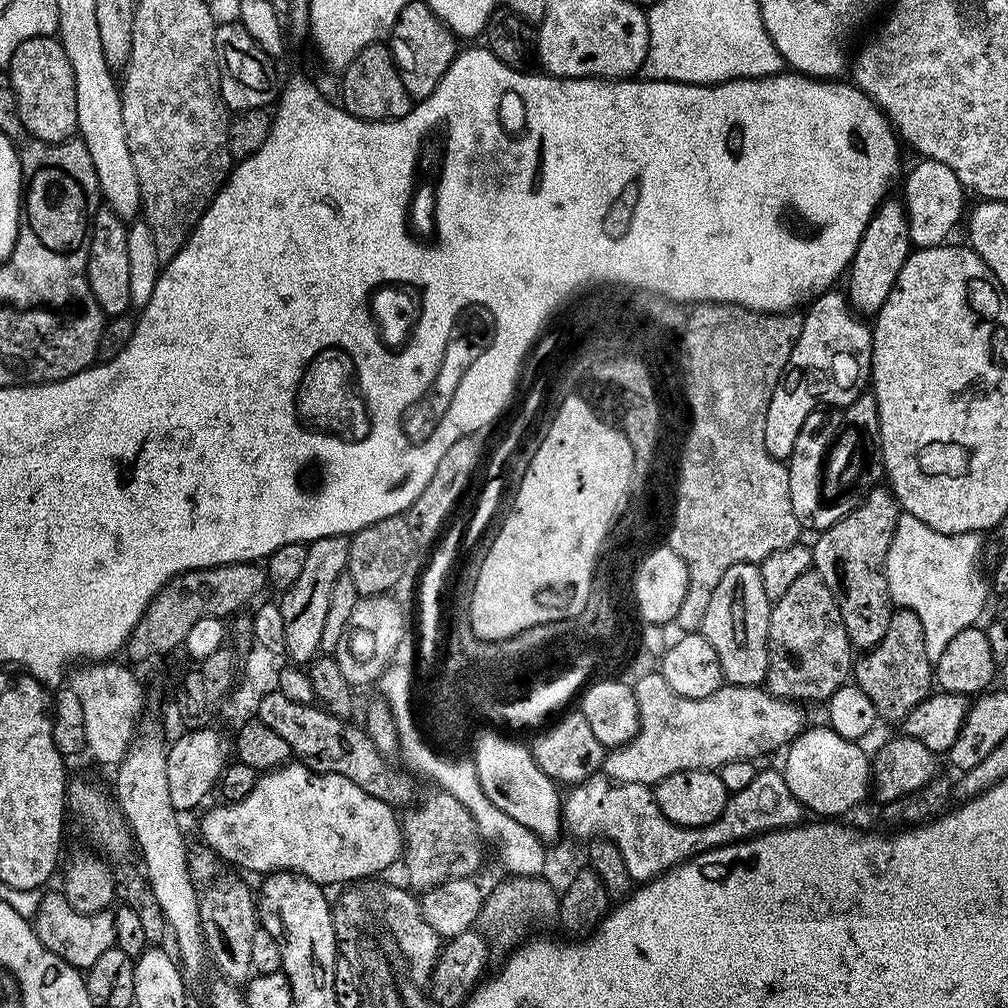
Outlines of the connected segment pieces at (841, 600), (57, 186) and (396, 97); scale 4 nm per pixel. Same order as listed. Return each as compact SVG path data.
M887 487L867 489L866 495L868 497L853 512L845 511L844 517L819 533L815 537L816 544L811 545L812 568L820 575L822 582L826 582L830 594L834 594L846 634L856 650L867 650L882 642L890 626L894 605L884 567L896 519L902 515L896 497Z
M56 167L41 168L29 177L22 198L22 212L25 220L31 222L34 234L40 236L41 241L48 244L52 250L74 250L74 246L82 246L87 236L88 209L86 198L81 186L70 176L65 169Z
M377 42L364 48L343 69L340 80L340 100L344 111L359 120L382 122L397 120L408 112L410 97L402 86L402 78L392 61L391 51L383 43Z

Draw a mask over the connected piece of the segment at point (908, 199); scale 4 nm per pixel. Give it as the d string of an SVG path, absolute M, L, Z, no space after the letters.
M921 159L919 163L909 170L908 177L904 180L902 203L908 213L908 242L909 245L916 248L938 248L947 241L944 239L955 230L956 223L959 220L961 223L962 215L966 210L966 207L964 208L966 190L960 184L954 174L954 170L950 170L950 166L942 166L942 162L938 162L937 160Z

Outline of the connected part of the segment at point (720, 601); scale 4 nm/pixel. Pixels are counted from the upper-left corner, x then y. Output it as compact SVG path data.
M757 565L730 566L730 570L726 570L726 574L722 574L722 582L718 582L718 587L714 590L714 595L706 606L706 614L702 618L698 631L701 636L706 638L706 642L710 642L710 646L714 646L727 683L760 686L767 681L768 631L770 630L772 606L773 601L768 599L766 589L762 587L762 574Z

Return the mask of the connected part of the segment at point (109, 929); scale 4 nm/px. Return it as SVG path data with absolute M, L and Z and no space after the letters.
M53 882L41 889L40 905L34 917L36 937L58 958L62 958L70 966L87 970L98 962L103 952L115 948L114 918L112 912L105 910L94 914L82 914L70 906L66 890L59 883Z

